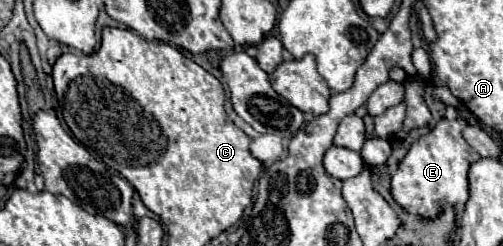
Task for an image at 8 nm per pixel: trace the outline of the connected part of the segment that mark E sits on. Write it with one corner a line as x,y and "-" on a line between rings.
463,118
457,120
439,120
431,128
429,136
421,136
411,144
405,158
399,162
395,176
391,178
391,196
407,212
419,214
423,218
437,218
445,208
453,208
455,214
463,214
465,202
469,198
467,170
481,156
463,140
461,130
467,126

